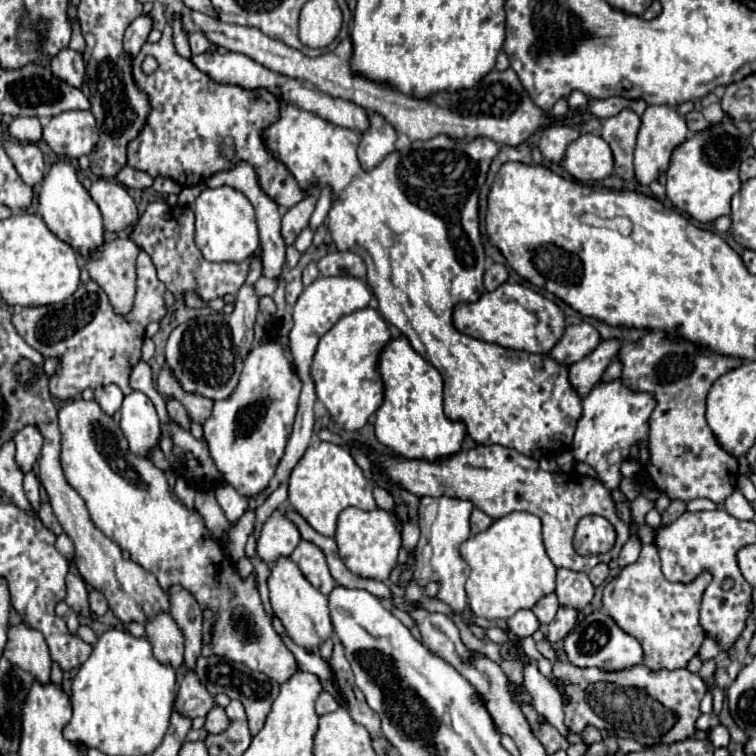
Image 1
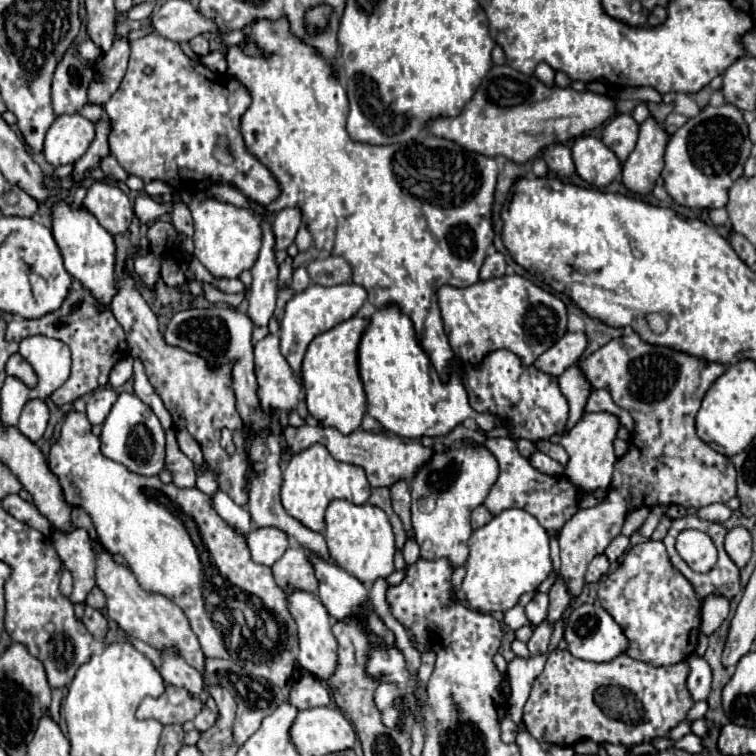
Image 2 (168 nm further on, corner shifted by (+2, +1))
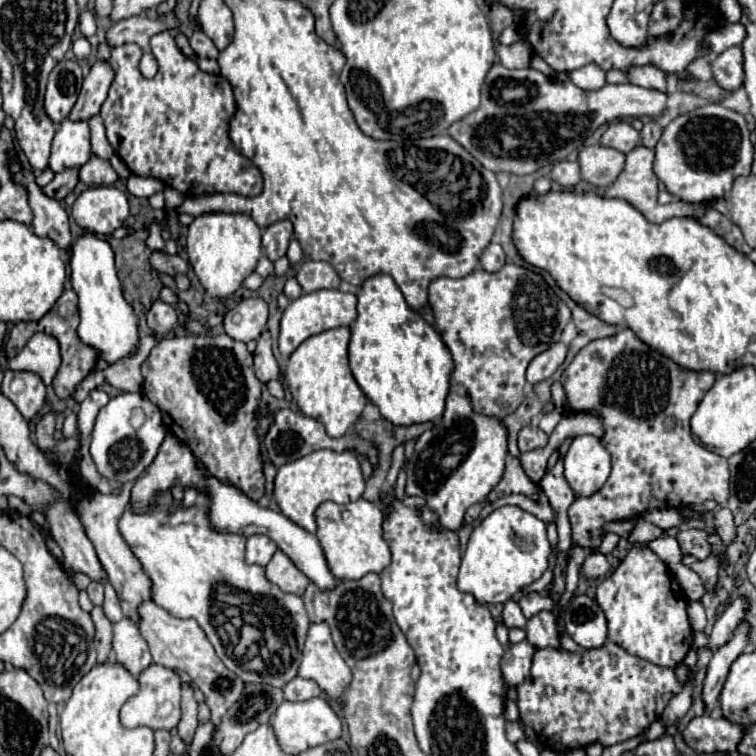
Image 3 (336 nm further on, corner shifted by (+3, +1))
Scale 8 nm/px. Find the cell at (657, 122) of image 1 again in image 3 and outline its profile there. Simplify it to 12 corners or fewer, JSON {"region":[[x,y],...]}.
{"region":[[636,146],[606,190],[650,222],[702,218],[704,204],[658,204],[654,150]]}

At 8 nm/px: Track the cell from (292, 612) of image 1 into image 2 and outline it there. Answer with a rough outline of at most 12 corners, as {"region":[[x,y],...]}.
{"region":[[287,592],[299,666],[317,680],[337,668],[331,618],[309,592]]}

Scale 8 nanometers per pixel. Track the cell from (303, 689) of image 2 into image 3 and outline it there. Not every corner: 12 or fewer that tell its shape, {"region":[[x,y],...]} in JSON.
{"region":[[292,678],[284,686],[284,700],[302,702],[320,696],[316,682]]}

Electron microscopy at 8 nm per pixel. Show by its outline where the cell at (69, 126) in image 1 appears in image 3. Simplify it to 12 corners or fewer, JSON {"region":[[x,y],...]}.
{"region":[[62,120],[52,140],[50,168],[84,166],[90,128]]}

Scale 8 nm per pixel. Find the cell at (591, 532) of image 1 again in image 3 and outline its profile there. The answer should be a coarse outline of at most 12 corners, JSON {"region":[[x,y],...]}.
{"region":[[630,328],[560,382],[600,410],[612,472],[568,508],[572,548],[652,508],[728,502],[690,418],[714,372]]}

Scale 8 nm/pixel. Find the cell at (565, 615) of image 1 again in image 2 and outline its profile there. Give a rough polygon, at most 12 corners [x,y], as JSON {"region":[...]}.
{"region":[[551,624],[535,626],[527,642],[529,654],[537,656],[547,650]]}

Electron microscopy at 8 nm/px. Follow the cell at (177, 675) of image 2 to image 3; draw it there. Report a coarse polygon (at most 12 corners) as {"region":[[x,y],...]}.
{"region":[[182,682],[178,734],[188,744],[198,726],[194,688]]}

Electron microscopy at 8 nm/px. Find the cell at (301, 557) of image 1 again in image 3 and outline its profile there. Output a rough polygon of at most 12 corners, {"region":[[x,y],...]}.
{"region":[[282,550],[268,562],[266,578],[302,596],[310,580]]}

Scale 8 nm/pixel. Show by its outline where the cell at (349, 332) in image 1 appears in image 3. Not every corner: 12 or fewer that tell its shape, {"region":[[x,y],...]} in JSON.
{"region":[[350,328],[310,336],[284,378],[298,408],[344,436],[368,398],[348,366]]}

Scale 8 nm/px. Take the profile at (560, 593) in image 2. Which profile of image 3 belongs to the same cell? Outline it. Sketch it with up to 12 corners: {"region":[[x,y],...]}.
{"region":[[544,610],[528,620],[526,640],[558,648],[556,616]]}

